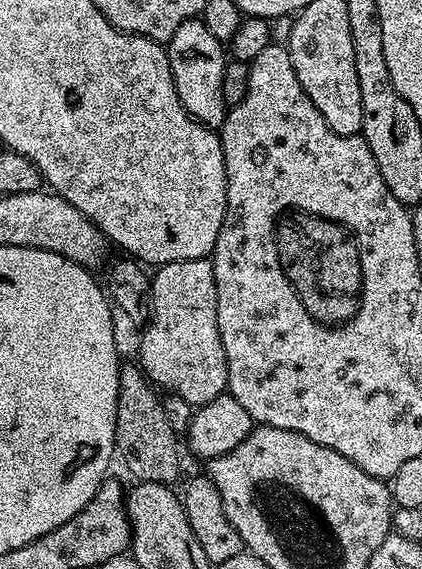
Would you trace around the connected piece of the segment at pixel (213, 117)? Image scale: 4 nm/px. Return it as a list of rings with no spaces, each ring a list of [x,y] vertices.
[[[195,18],[177,28],[165,49],[176,94],[184,110],[188,110],[192,119],[200,121],[206,127],[221,129],[228,111],[224,102],[224,66],[228,63],[228,52],[223,41],[218,40],[216,34],[212,34],[212,30],[208,30],[200,18]]]

